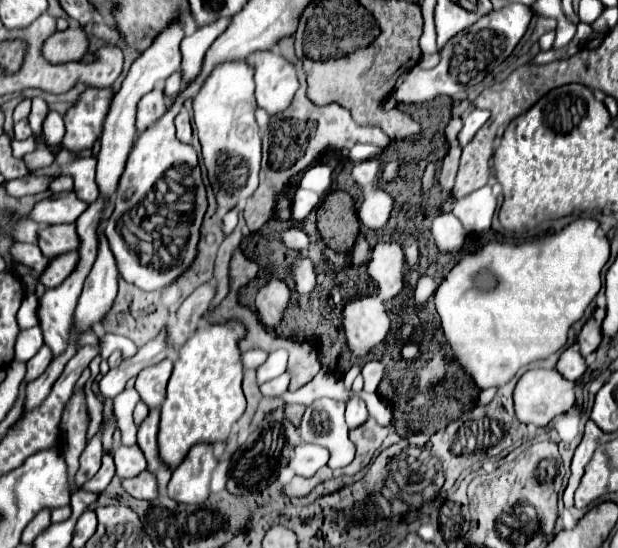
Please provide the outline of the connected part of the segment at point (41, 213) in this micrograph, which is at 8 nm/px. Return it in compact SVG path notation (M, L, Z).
M61 192L39 202L31 212L31 220L39 222L39 226L73 224L87 208L89 204L79 200L75 192Z

